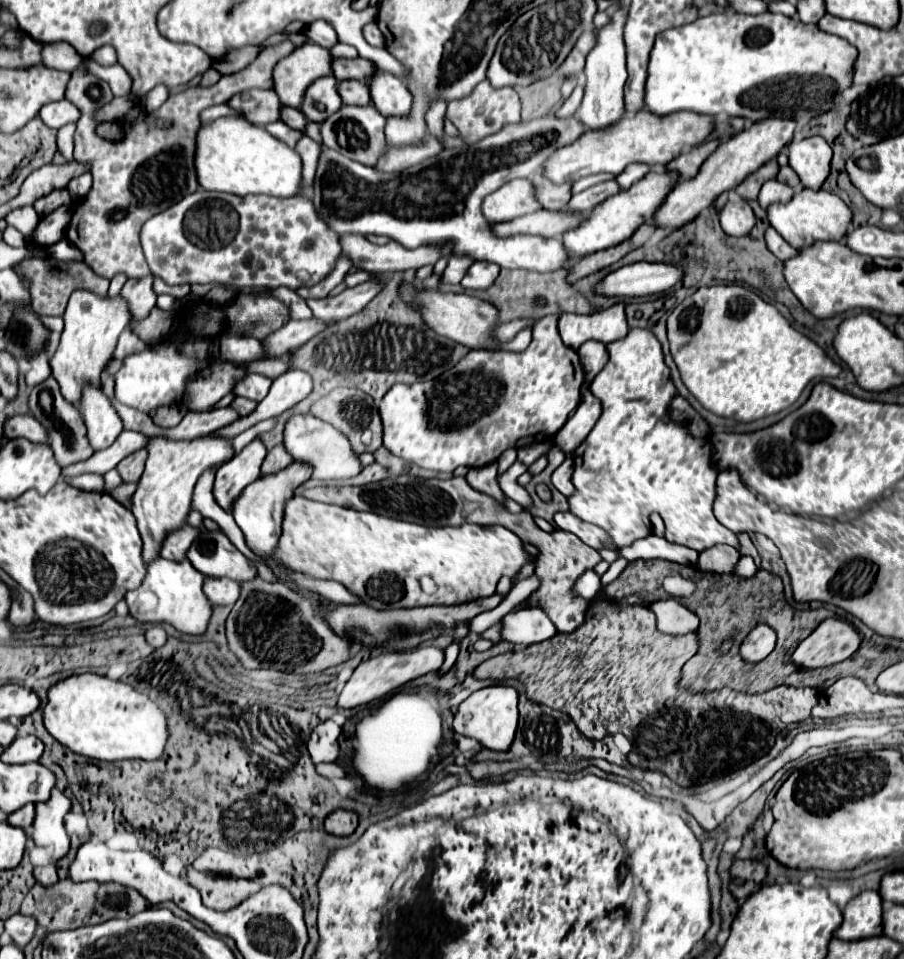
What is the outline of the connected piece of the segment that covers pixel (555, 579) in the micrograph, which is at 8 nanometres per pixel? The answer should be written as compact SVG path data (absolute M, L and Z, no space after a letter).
M521 511L521 513L509 513L509 517L499 517L499 523L507 527L509 531L513 531L523 543L533 543L539 549L539 557L535 561L535 573L541 579L539 589L529 597L529 607L541 607L551 621L557 625L557 629L561 633L569 633L575 631L579 627L579 623L585 621L585 609L587 609L587 601L585 599L577 599L577 597L569 597L569 591L575 583L575 579L587 571L593 569L599 561L601 555L597 549L585 545L579 537L575 537L573 533L555 529L551 533L541 531L535 521L531 519L529 511Z

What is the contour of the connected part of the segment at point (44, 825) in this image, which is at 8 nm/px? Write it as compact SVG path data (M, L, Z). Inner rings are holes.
M59 789L51 791L51 799L45 803L37 803L37 813L33 821L31 839L39 847L47 847L51 851L53 861L59 861L67 855L71 837L65 829L65 815L71 811L71 799L67 799Z

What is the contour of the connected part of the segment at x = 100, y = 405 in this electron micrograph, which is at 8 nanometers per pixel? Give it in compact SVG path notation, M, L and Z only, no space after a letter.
M87 383L83 387L79 409L87 427L89 443L95 451L109 447L123 431L123 421L117 415L111 399L105 395L103 383L101 385Z

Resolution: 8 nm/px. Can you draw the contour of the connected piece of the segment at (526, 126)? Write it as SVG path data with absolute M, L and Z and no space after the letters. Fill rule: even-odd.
M539 117L529 123L505 125L499 133L493 133L473 145L457 143L437 155L437 161L425 161L423 165L409 167L397 173L381 173L375 167L365 167L361 163L353 163L345 159L345 155L325 147L321 143L321 167L315 171L313 179L313 205L321 219L325 219L327 227L337 235L355 233L355 235L385 235L407 249L417 249L421 245L451 245L451 255L467 255L473 261L489 261L507 269L527 269L527 271L557 271L567 267L567 255L561 239L545 239L539 235L517 233L511 237L499 237L493 231L493 225L485 219L481 211L481 203L485 195L497 191L511 179L529 177L537 171L543 161L563 145L573 143L585 127L577 119L557 119L557 117Z

